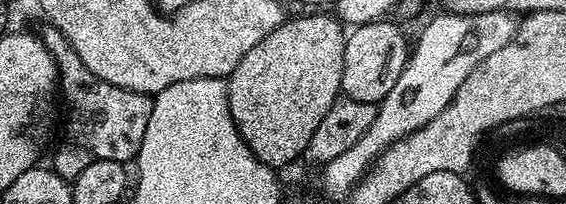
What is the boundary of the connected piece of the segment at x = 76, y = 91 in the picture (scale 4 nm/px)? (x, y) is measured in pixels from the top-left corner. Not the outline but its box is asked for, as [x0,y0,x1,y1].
[40,28,154,180]

